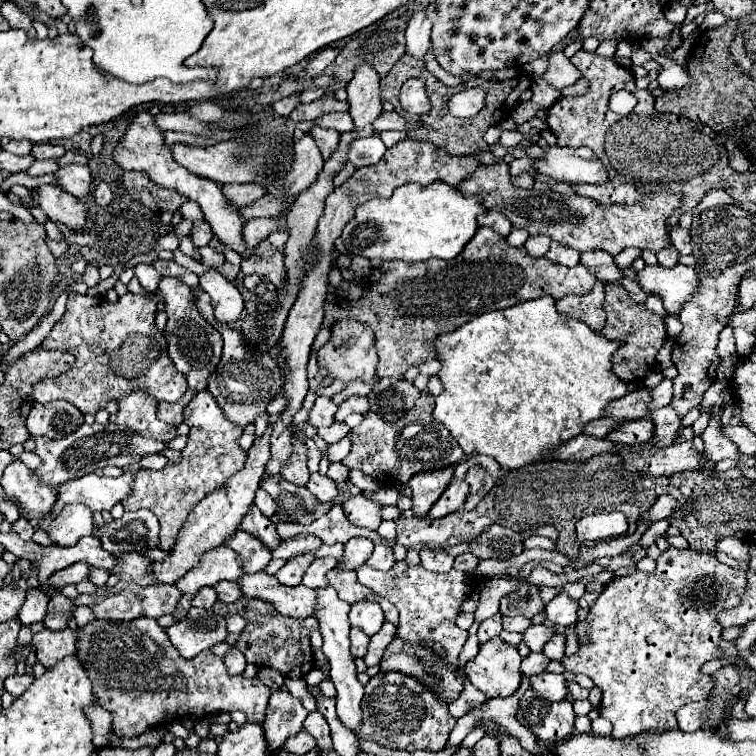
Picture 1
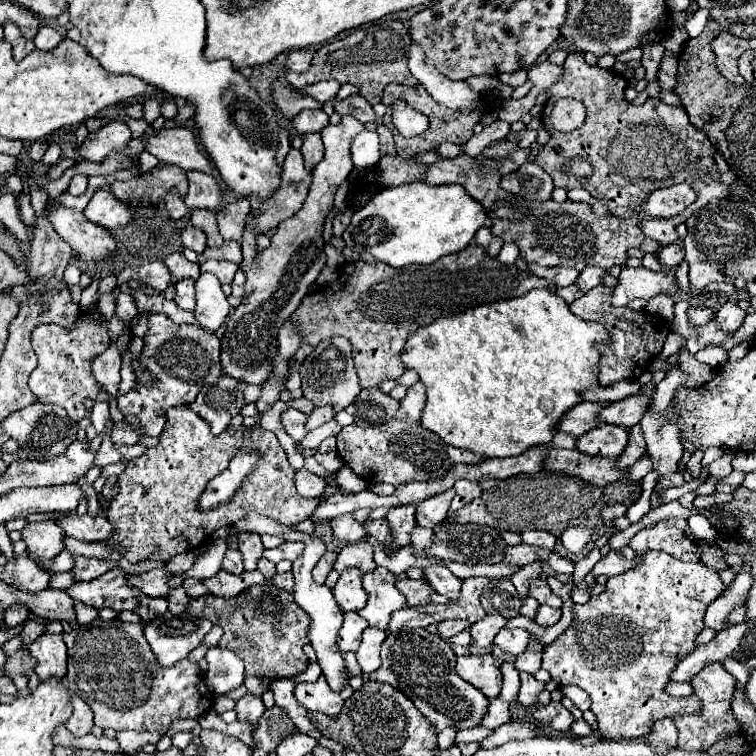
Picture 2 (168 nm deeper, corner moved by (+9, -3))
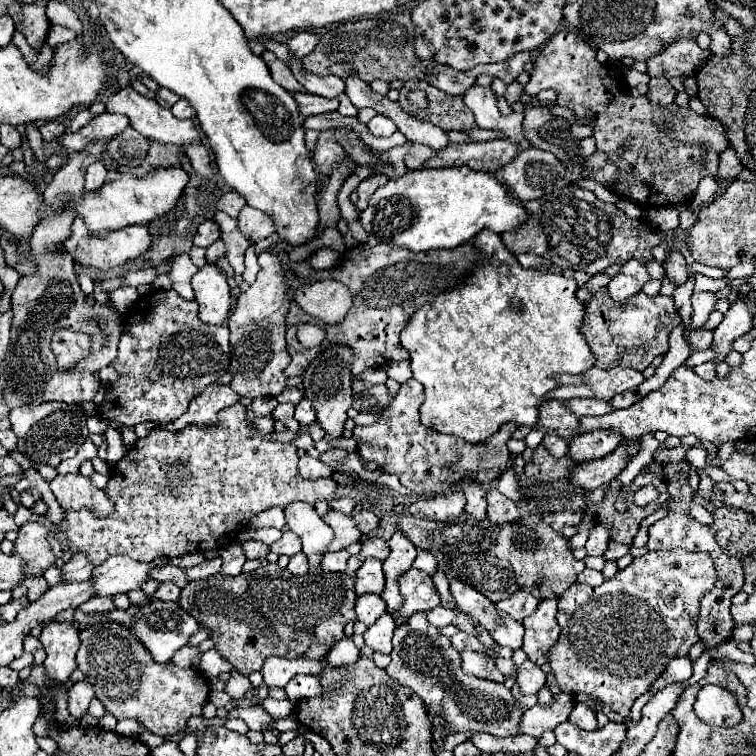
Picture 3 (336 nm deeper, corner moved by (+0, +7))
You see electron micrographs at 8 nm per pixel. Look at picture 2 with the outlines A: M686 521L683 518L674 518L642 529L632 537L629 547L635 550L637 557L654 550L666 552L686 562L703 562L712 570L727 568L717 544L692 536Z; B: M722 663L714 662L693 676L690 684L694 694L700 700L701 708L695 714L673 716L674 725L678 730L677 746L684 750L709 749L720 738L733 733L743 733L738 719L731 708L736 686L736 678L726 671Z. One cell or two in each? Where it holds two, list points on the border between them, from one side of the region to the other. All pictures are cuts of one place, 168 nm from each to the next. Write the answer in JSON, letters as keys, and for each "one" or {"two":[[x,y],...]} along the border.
{"A":"one","B":"one"}

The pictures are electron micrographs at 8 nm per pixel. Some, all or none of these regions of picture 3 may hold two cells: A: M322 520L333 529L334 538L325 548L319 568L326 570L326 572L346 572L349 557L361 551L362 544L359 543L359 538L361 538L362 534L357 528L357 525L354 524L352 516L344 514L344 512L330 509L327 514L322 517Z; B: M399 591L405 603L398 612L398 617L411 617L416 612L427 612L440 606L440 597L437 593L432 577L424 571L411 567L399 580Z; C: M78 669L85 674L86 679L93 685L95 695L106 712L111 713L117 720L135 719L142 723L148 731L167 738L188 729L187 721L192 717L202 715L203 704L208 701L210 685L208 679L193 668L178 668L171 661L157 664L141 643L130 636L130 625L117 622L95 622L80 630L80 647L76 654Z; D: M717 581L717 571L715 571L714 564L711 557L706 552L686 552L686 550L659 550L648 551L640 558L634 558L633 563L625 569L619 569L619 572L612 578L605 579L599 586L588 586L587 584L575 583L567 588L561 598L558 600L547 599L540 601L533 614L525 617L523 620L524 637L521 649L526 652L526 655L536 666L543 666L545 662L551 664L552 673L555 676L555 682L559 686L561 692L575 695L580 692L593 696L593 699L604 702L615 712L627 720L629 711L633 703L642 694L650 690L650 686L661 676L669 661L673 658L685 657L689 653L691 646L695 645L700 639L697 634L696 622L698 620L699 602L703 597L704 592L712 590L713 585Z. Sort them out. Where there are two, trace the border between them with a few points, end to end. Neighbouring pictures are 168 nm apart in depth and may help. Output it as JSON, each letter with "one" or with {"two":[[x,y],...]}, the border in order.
{"A":{"two":[[358,542],[355,541],[341,549],[323,553]]},"B":"one","C":"one","D":{"two":[[558,600],[555,619],[559,633],[556,642],[548,650],[548,660]]}}

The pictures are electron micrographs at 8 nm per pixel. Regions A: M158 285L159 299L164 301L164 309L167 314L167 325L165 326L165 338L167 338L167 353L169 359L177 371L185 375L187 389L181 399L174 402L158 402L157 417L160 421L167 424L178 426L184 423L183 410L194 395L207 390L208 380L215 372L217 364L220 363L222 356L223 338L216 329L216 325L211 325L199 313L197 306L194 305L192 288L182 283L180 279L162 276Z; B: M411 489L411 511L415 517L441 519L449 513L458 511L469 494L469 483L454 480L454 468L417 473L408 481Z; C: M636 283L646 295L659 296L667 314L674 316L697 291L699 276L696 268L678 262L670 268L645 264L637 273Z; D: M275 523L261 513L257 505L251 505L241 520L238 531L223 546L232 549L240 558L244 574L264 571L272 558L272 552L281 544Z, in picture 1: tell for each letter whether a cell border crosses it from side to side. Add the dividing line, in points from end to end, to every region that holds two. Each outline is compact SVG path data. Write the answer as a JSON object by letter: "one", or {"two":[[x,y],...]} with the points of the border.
{"A":"one","B":{"two":[[453,480],[444,488],[430,507],[427,513],[428,516]]},"C":"one","D":{"two":[[238,530],[244,530],[253,534],[272,551]]}}

